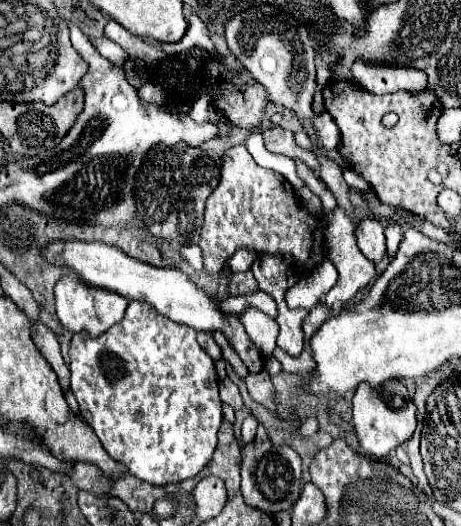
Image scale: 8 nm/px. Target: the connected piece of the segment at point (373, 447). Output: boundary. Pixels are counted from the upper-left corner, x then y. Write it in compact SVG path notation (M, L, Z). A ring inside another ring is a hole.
M401 381L383 383L379 391L371 391L367 383L361 383L353 395L353 425L365 455L373 459L385 459L391 455L391 451L413 437L417 427L417 407L413 405L407 387Z

